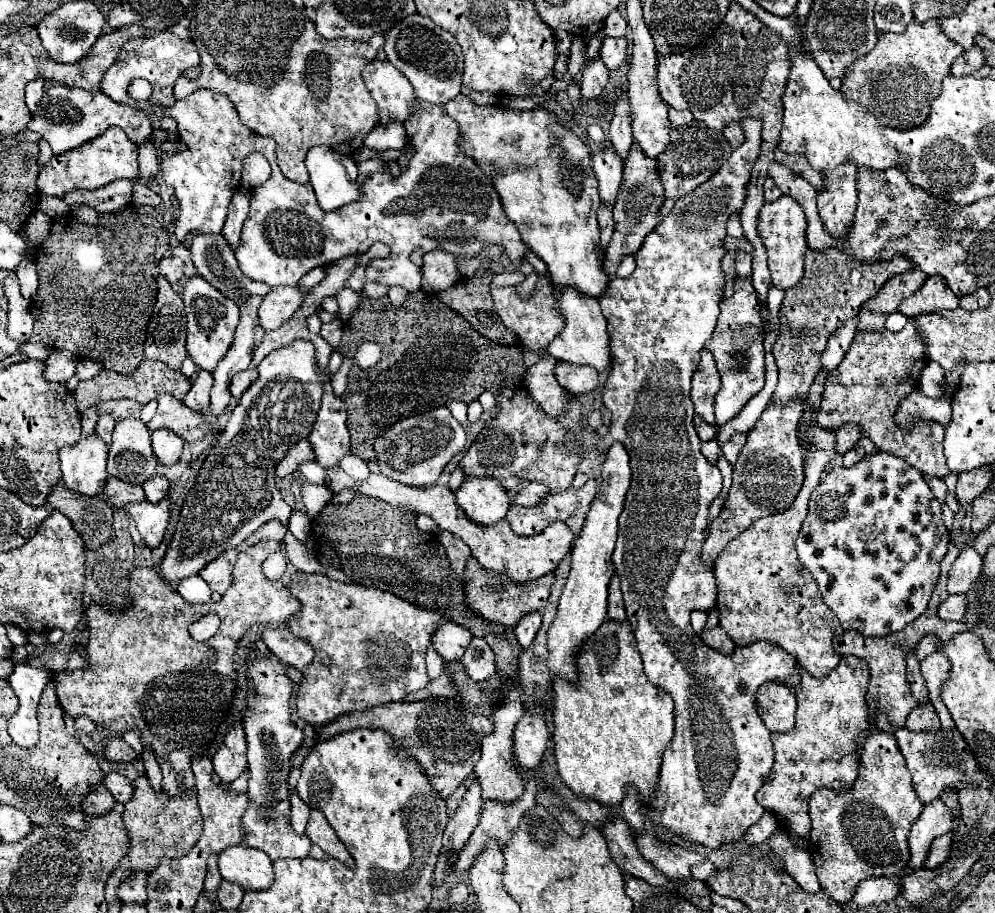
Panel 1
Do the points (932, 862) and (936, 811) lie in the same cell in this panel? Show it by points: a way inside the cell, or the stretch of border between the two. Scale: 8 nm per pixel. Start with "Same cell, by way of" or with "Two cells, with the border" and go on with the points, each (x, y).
Two cells, with the border (924, 867), (933, 840), (935, 840), (935, 838), (938, 838), (939, 836), (942, 836), (943, 834), (947, 834), (947, 832), (950, 832), (954, 826)

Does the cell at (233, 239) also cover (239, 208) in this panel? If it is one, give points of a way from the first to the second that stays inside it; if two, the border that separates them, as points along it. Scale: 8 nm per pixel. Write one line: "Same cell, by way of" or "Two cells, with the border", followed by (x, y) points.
Same cell, by way of (236, 224)

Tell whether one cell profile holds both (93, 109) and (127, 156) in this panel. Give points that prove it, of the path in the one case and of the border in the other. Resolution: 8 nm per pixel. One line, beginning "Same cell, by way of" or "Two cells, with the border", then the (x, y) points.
Two cells, with the border (74, 150), (86, 144), (89, 140), (102, 136), (107, 131), (107, 128), (110, 127), (121, 128), (138, 145)

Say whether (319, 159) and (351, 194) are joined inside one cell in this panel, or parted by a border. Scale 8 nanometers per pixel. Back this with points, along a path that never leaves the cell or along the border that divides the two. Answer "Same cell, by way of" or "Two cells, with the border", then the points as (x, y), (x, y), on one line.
Same cell, by way of (337, 177)

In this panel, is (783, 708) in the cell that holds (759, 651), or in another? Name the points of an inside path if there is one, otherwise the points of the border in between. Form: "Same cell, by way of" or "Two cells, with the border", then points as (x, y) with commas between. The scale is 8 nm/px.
Two cells, with the border (772, 733), (765, 726), (758, 711), (757, 694), (759, 688), (767, 682), (779, 681), (794, 693)

